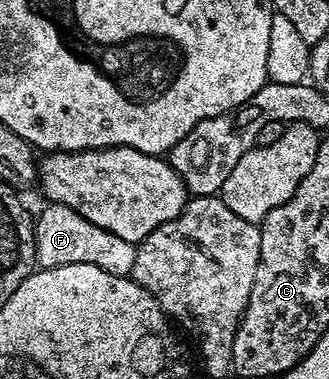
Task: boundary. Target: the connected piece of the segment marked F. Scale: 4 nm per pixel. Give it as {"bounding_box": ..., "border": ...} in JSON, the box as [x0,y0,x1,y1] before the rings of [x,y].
{"bounding_box":[34,203,138,276],"border":[[[50,203],[36,215],[34,225],[34,244],[36,245],[36,263],[39,268],[59,267],[60,265],[96,265],[113,275],[129,276],[138,252],[135,244],[116,237],[100,225],[92,225],[80,213],[68,209],[59,203]]]}

